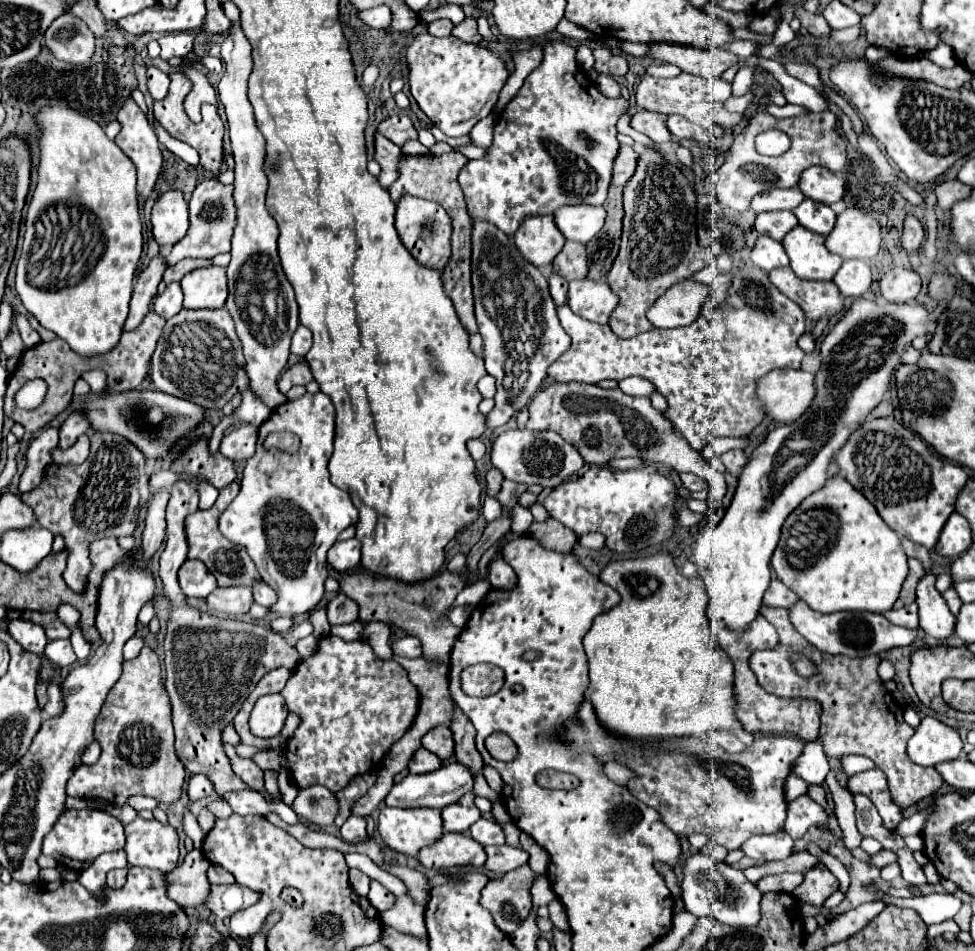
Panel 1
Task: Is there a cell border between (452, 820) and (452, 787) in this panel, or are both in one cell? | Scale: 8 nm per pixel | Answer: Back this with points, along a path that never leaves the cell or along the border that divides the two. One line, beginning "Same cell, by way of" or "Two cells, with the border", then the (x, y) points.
Two cells, with the border (441, 810), (456, 803), (463, 795), (473, 790)

